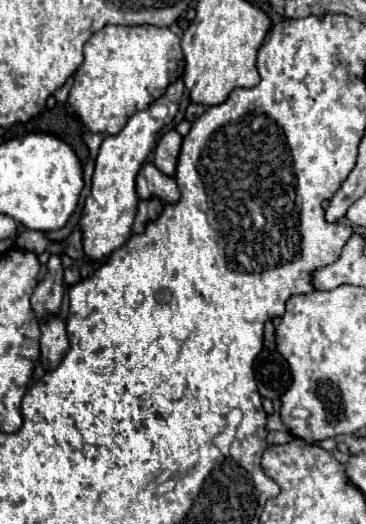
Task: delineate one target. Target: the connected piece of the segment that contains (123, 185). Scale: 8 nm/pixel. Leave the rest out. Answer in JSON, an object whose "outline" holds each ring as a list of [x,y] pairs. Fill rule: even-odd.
{"outline":[[[182,79],[174,81],[168,85],[166,93],[156,101],[156,103],[168,103],[168,115],[164,119],[154,119],[150,115],[150,109],[138,111],[132,115],[126,123],[126,127],[118,135],[108,135],[98,151],[96,157],[96,167],[92,175],[92,191],[86,197],[86,205],[82,209],[80,217],[80,227],[84,233],[84,251],[88,259],[104,259],[108,257],[114,249],[124,245],[130,235],[132,235],[132,221],[136,215],[136,205],[138,205],[138,195],[136,195],[136,175],[140,167],[144,165],[146,157],[156,145],[156,135],[160,129],[170,123],[178,111],[180,99],[184,93],[184,83]]]}

